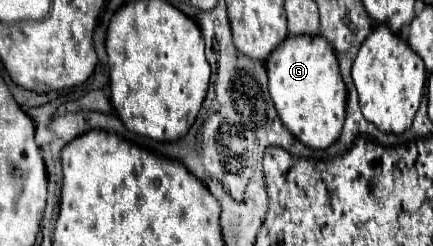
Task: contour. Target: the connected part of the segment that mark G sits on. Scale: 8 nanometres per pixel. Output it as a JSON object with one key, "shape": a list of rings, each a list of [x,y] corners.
{"shape":[[[289,36],[267,58],[269,92],[275,110],[289,132],[313,150],[329,148],[345,122],[347,88],[339,74],[335,50],[323,36]]]}

